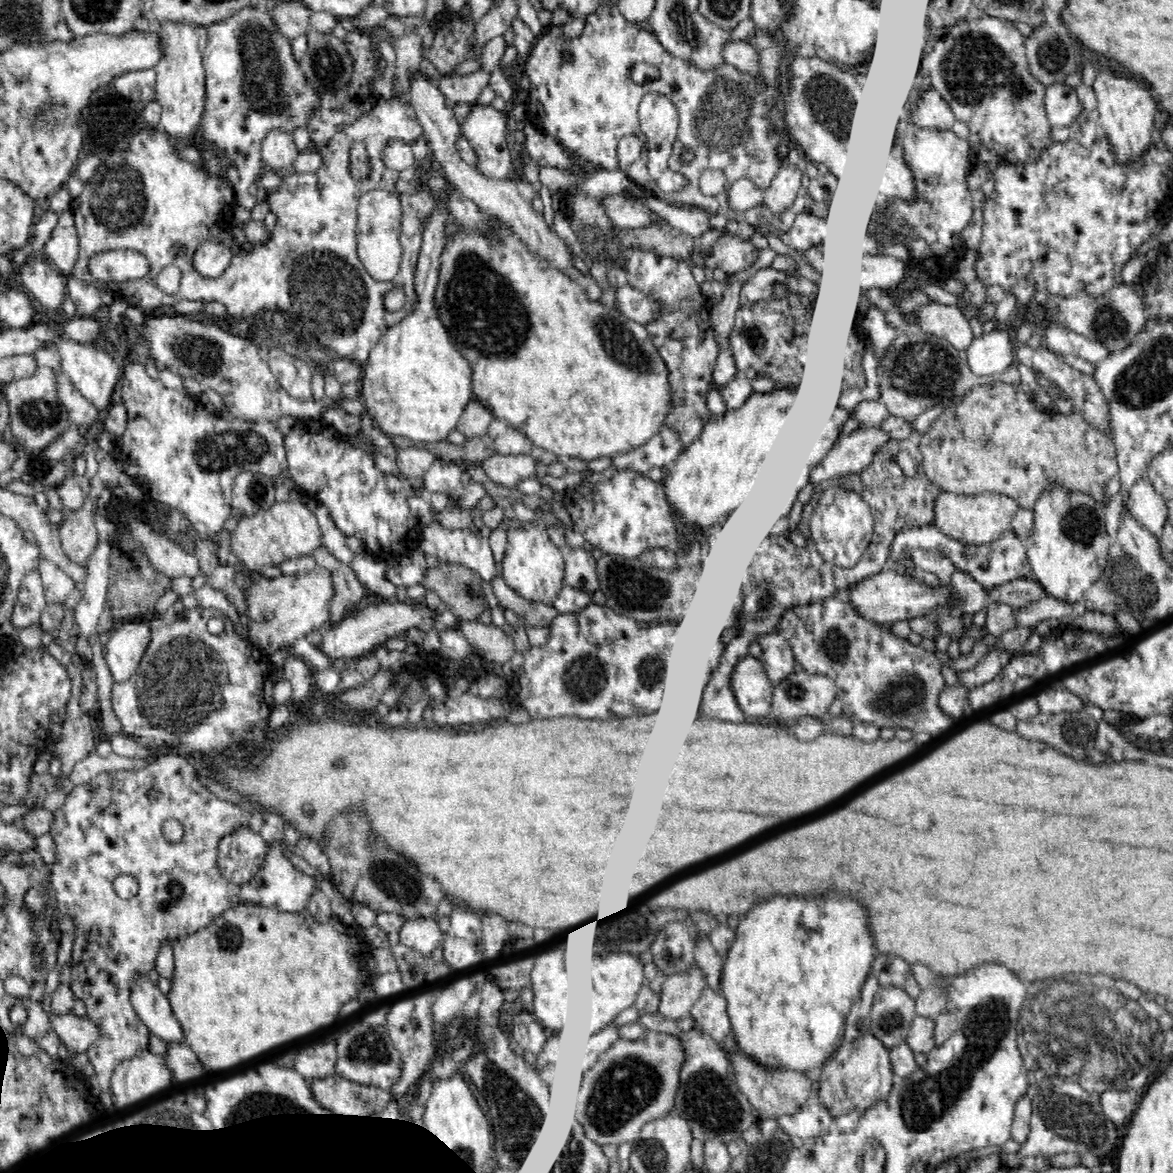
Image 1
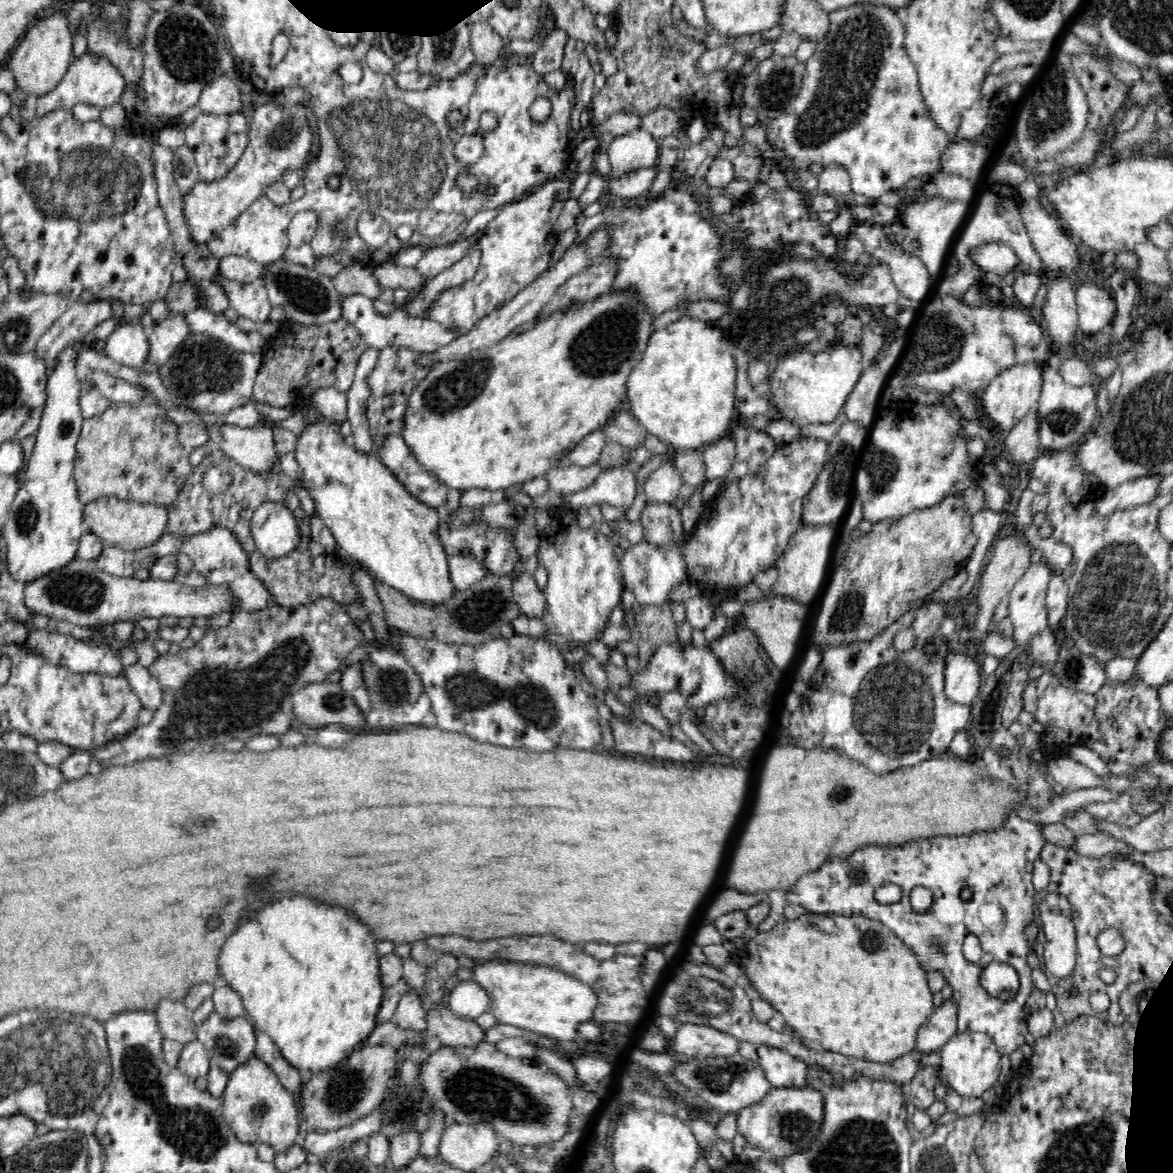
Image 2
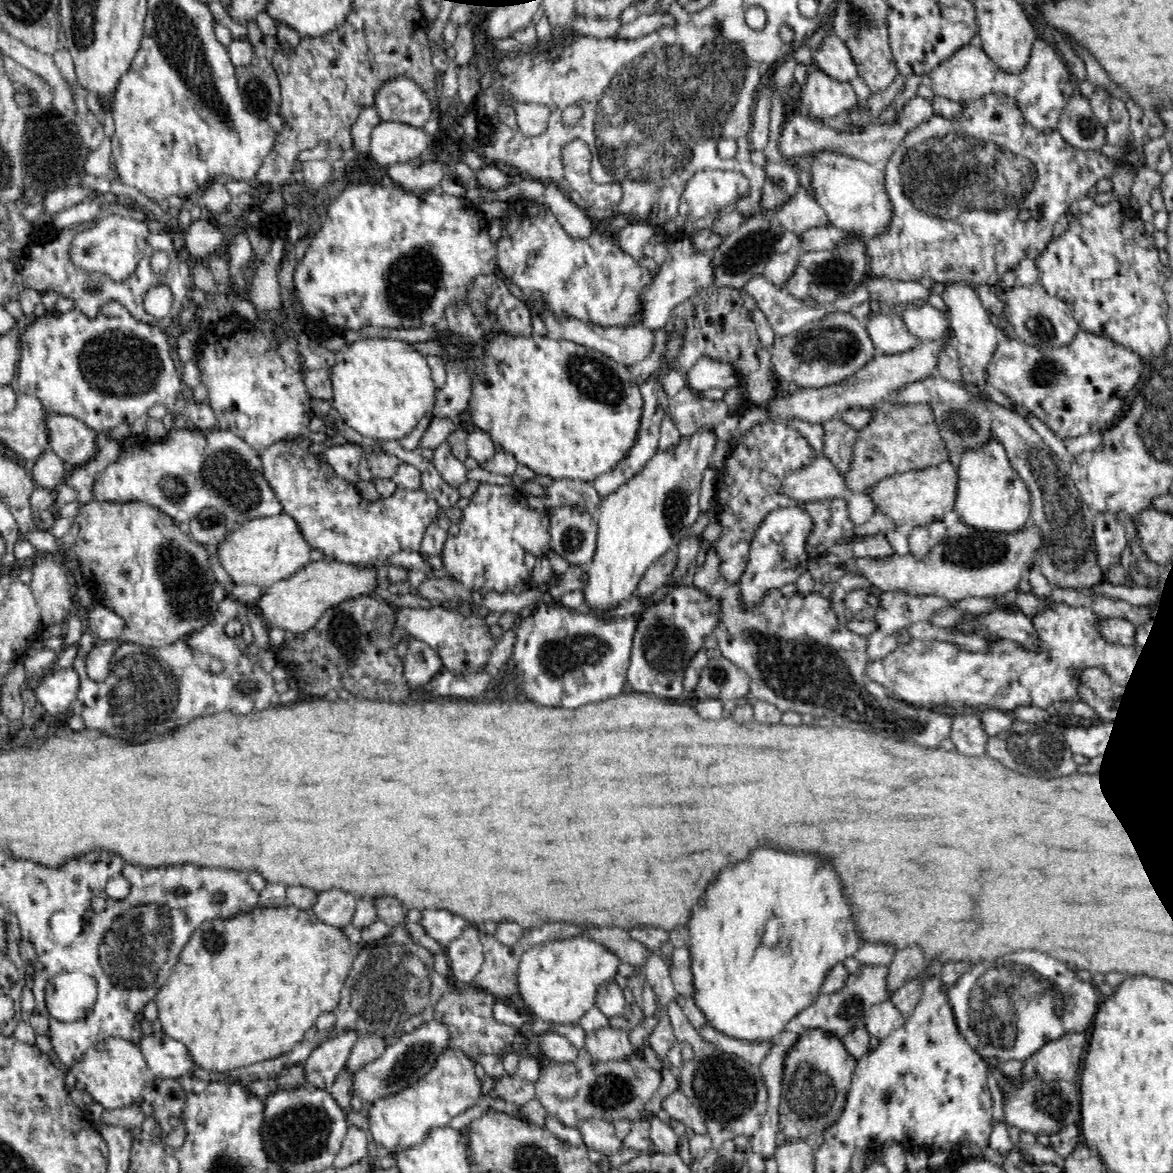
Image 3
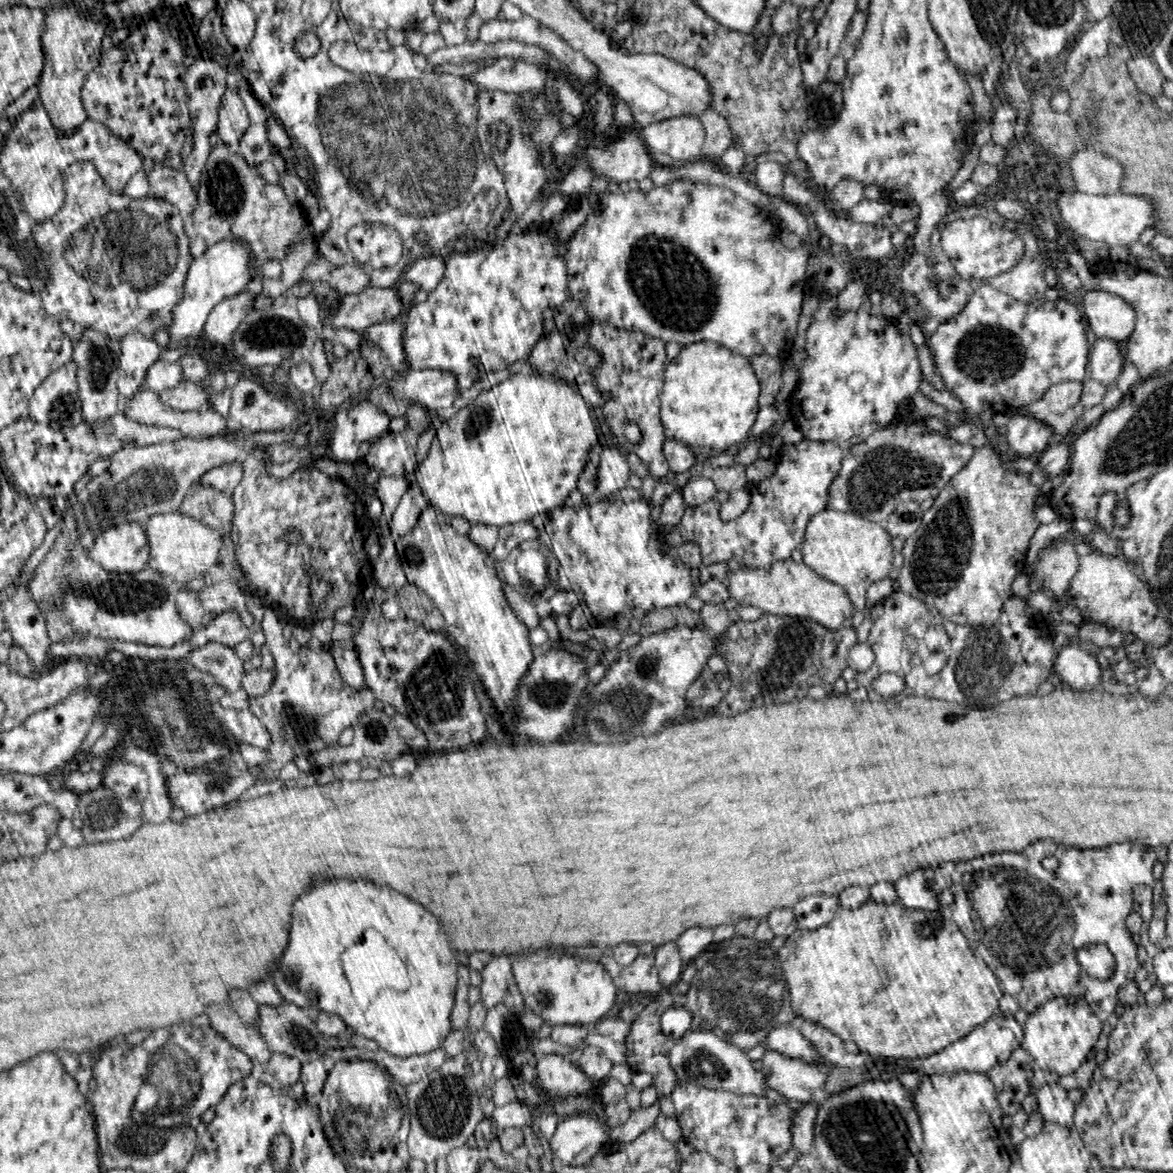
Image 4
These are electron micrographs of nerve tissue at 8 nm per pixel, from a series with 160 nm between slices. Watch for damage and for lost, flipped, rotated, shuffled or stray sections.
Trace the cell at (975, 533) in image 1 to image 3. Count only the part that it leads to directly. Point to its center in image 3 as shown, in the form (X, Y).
(917, 498)

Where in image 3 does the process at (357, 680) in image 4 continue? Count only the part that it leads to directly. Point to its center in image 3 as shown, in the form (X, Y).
(775, 556)

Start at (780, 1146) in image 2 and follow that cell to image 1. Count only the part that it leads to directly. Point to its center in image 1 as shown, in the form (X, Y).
(346, 1100)

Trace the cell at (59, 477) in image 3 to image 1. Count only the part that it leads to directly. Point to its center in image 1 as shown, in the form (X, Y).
(81, 414)

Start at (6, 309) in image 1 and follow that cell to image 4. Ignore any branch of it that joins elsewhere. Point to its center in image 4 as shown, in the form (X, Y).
(1112, 319)

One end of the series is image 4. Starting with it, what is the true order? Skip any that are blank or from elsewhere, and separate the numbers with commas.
4, 3, 2, 1

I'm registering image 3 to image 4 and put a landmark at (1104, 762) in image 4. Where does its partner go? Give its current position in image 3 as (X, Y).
(29, 791)

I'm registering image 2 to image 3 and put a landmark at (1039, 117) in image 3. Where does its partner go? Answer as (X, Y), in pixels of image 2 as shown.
(13, 117)

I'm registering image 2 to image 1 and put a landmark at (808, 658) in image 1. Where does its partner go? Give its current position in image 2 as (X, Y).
(326, 668)

